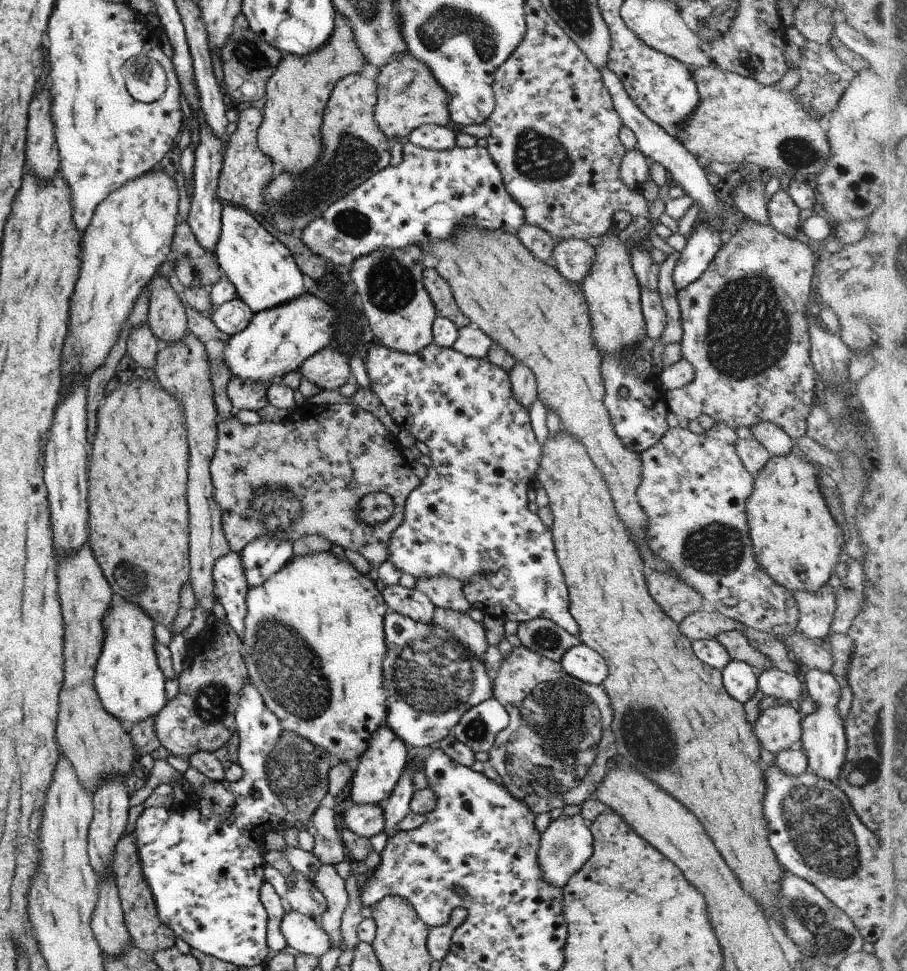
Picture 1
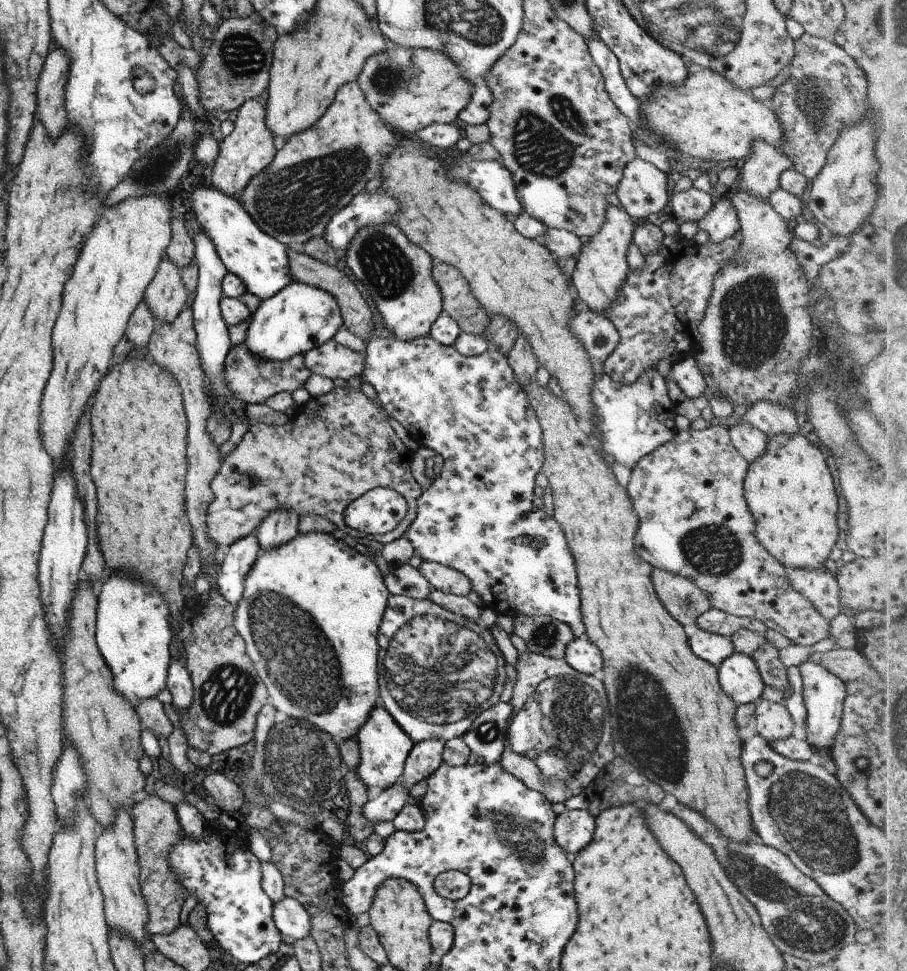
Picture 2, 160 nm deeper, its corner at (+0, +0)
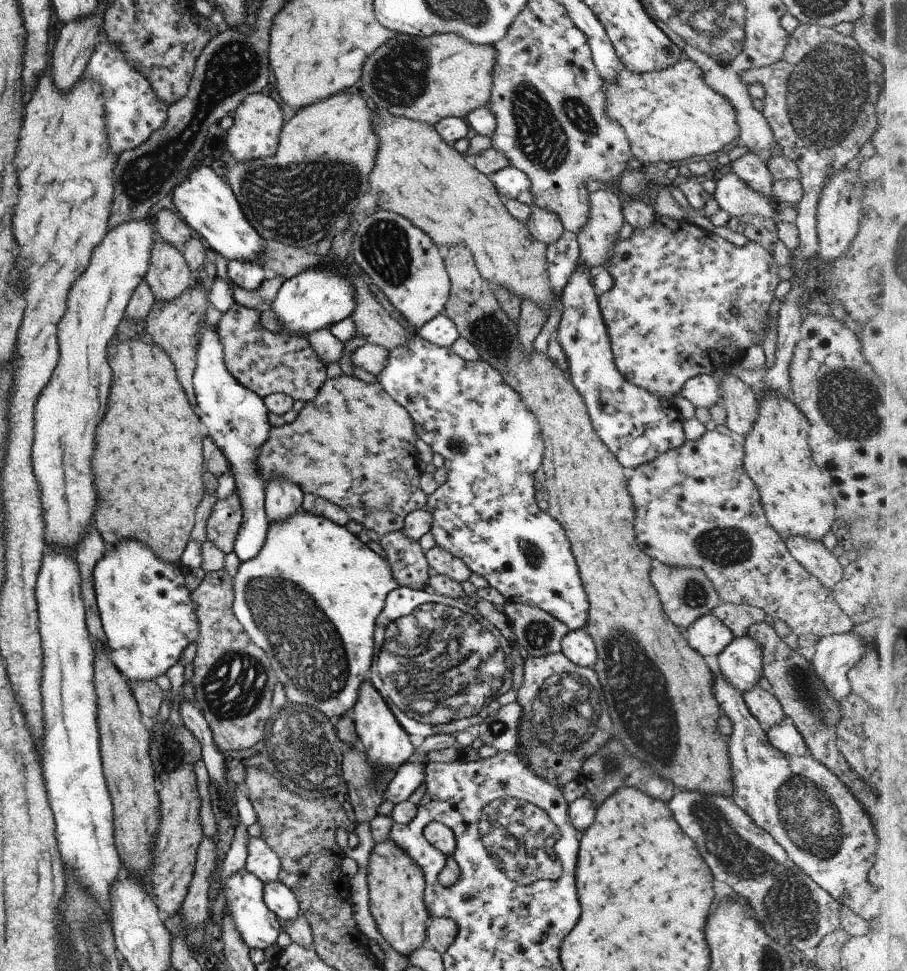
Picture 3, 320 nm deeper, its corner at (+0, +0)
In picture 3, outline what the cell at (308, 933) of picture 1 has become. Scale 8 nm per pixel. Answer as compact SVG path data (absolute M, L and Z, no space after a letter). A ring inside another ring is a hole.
M265 882L263 884L262 898L265 907L277 916L281 924L295 920L299 916L299 906L295 896L281 882Z

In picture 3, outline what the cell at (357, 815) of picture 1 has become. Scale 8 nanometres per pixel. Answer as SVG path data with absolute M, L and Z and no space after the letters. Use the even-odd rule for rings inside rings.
M413 759L399 766L385 788L383 802L388 801L395 806L395 804L407 800L416 788L424 782L424 769L424 764L419 764Z

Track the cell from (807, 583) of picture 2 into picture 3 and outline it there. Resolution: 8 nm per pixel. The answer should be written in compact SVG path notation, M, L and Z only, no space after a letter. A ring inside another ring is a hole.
M795 536L795 538L785 538L783 542L785 548L787 548L787 551L791 554L791 558L793 558L800 566L803 566L803 569L808 574L815 577L823 587L832 589L836 582L842 580L844 568L837 562L837 558L835 558L829 550L825 549L822 542L813 542L813 540L799 538L799 536Z

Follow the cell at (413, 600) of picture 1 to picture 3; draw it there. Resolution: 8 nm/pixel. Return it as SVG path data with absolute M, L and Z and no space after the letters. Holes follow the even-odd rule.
M401 529L379 538L386 562L391 570L391 578L398 587L422 590L430 575L424 552L418 542L407 538Z

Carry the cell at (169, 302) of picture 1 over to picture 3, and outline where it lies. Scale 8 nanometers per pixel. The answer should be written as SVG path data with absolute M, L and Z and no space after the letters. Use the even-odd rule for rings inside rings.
M155 240L151 246L151 258L149 258L149 268L144 276L147 288L151 290L154 299L157 302L169 302L173 298L179 297L185 290L189 288L189 282L194 279L187 268L187 264L183 262L182 252L175 250L173 246L169 246L167 242Z

